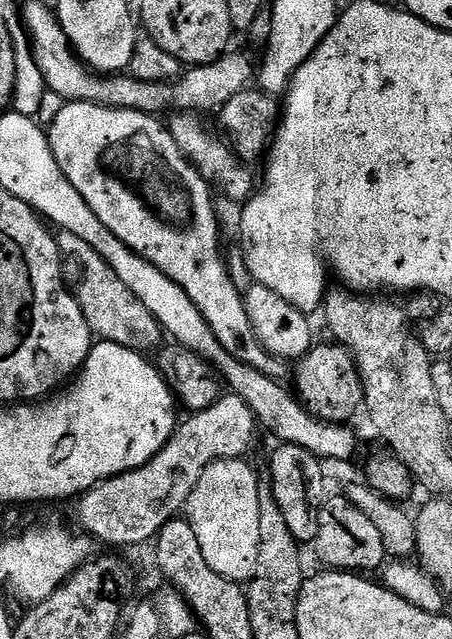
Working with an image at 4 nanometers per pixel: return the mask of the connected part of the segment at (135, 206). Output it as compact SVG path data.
M72 101L66 104L63 104L61 106L63 109L59 111L58 114L54 117L54 122L51 123L51 125L48 125L48 136L50 139L50 146L52 147L52 151L56 155L56 163L60 163L60 169L64 171L66 177L69 179L69 181L72 183L74 187L76 187L76 191L80 191L80 195L86 202L88 203L88 207L92 207L92 211L96 211L96 215L100 219L102 223L106 227L108 227L108 231L112 231L112 235L116 235L116 239L120 239L120 243L124 243L126 246L128 246L132 252L138 254L139 257L143 257L144 259L148 259L151 263L154 264L157 269L160 271L164 271L166 275L171 277L175 281L177 285L181 287L181 289L186 292L188 297L192 299L194 303L196 303L198 310L202 312L204 315L206 322L209 323L209 325L212 327L214 334L216 335L218 342L223 345L223 347L226 348L228 351L228 355L232 355L236 359L240 359L240 363L244 363L248 367L256 367L256 371L260 371L264 375L268 375L269 377L273 377L275 379L282 379L285 378L286 369L288 369L287 362L279 361L277 357L273 357L269 351L265 349L265 347L262 346L260 343L260 339L256 335L256 331L252 331L252 319L248 319L248 311L246 310L246 303L245 300L238 299L238 302L234 302L235 294L232 292L234 289L234 280L230 278L230 271L228 268L228 262L224 256L223 250L220 248L218 250L218 217L216 214L214 214L214 201L210 197L202 197L202 193L200 190L198 190L198 184L203 184L204 178L201 173L198 172L197 169L194 168L193 165L190 164L189 161L186 160L186 156L183 155L183 153L180 151L180 147L177 145L176 142L172 139L172 135L170 134L169 128L165 124L162 125L157 116L148 114L148 113L141 113L139 109L117 109L116 107L112 107L111 105L97 105L96 103L88 103L87 101Z

